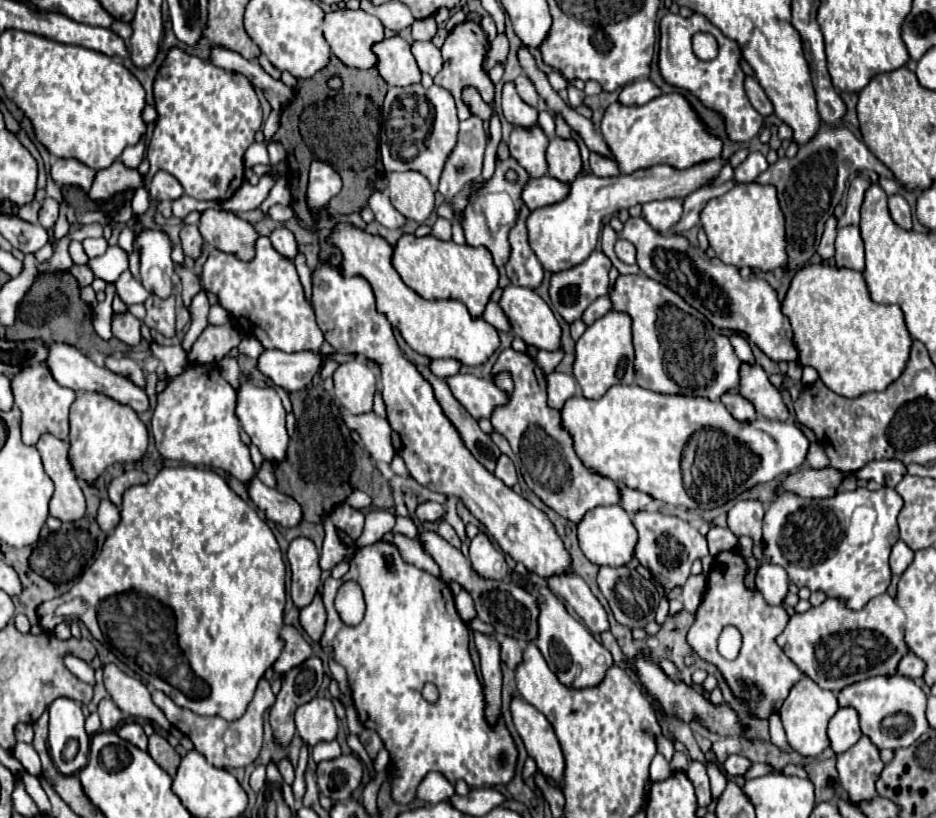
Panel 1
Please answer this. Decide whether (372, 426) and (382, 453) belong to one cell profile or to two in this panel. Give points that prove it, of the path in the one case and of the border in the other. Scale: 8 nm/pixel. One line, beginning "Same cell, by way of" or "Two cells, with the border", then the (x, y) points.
Same cell, by way of (378, 441)

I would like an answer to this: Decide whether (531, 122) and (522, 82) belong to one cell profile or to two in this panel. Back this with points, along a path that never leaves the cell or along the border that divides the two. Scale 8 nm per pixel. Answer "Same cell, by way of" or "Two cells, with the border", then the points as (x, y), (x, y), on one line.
Two cells, with the border (514, 81), (515, 88), (517, 89), (517, 92), (519, 93), (521, 100), (529, 104), (529, 106), (537, 107)

